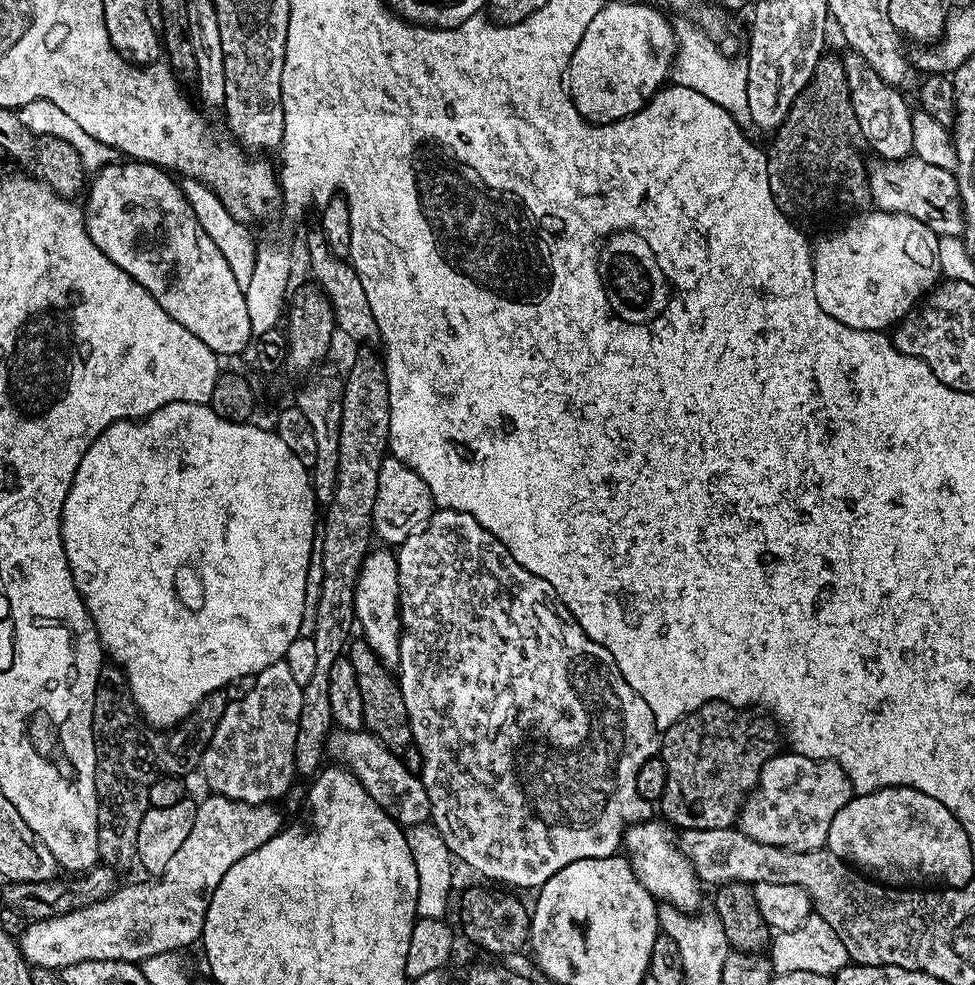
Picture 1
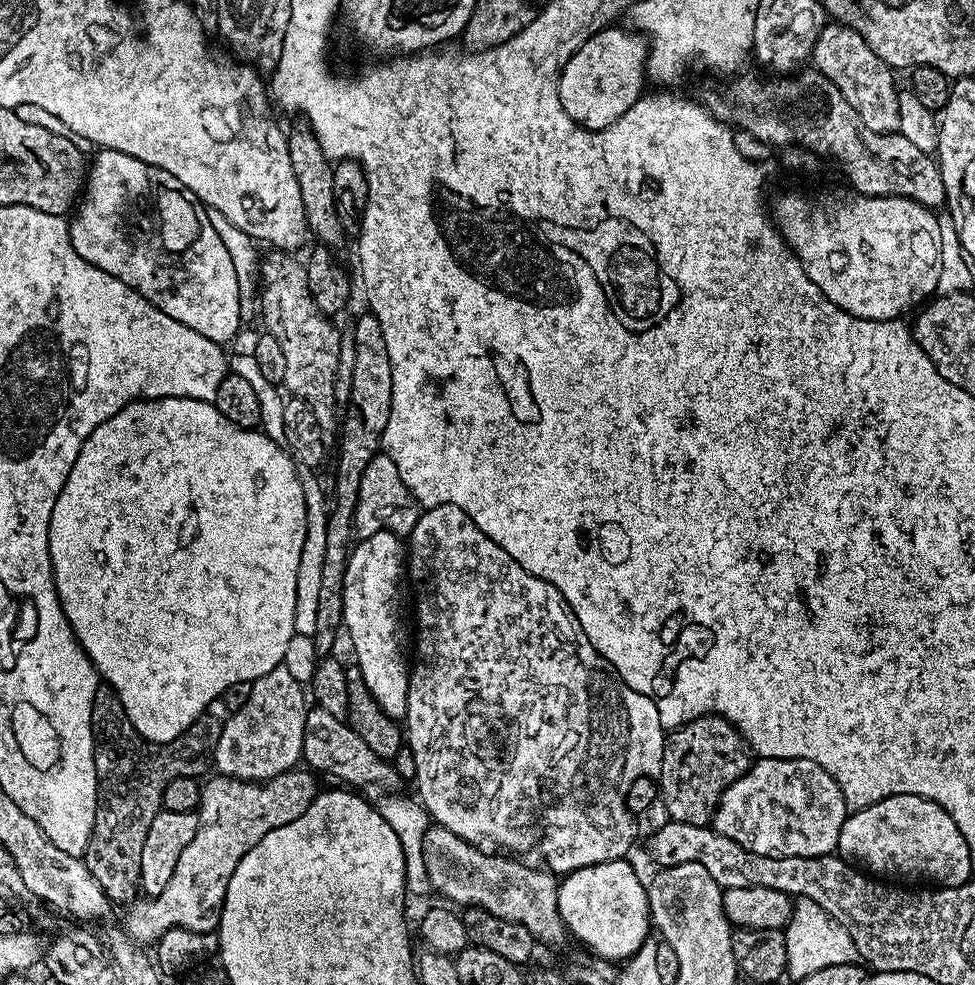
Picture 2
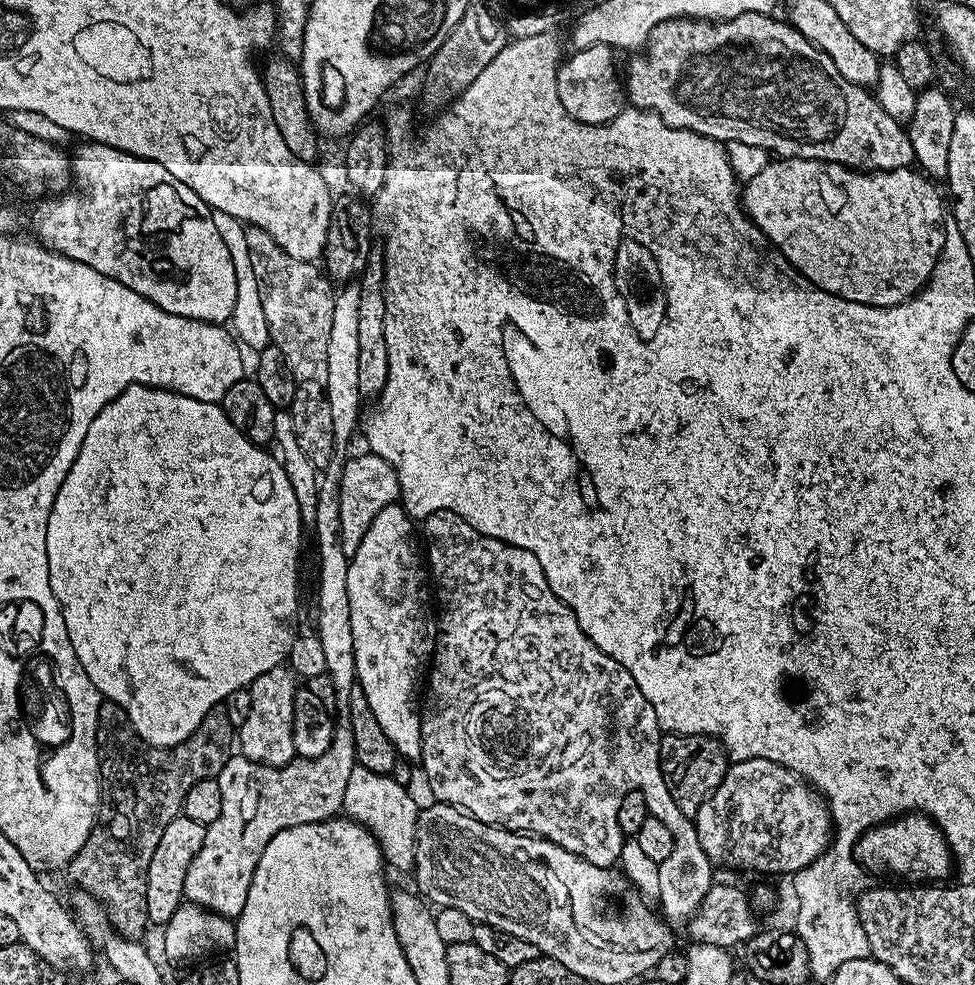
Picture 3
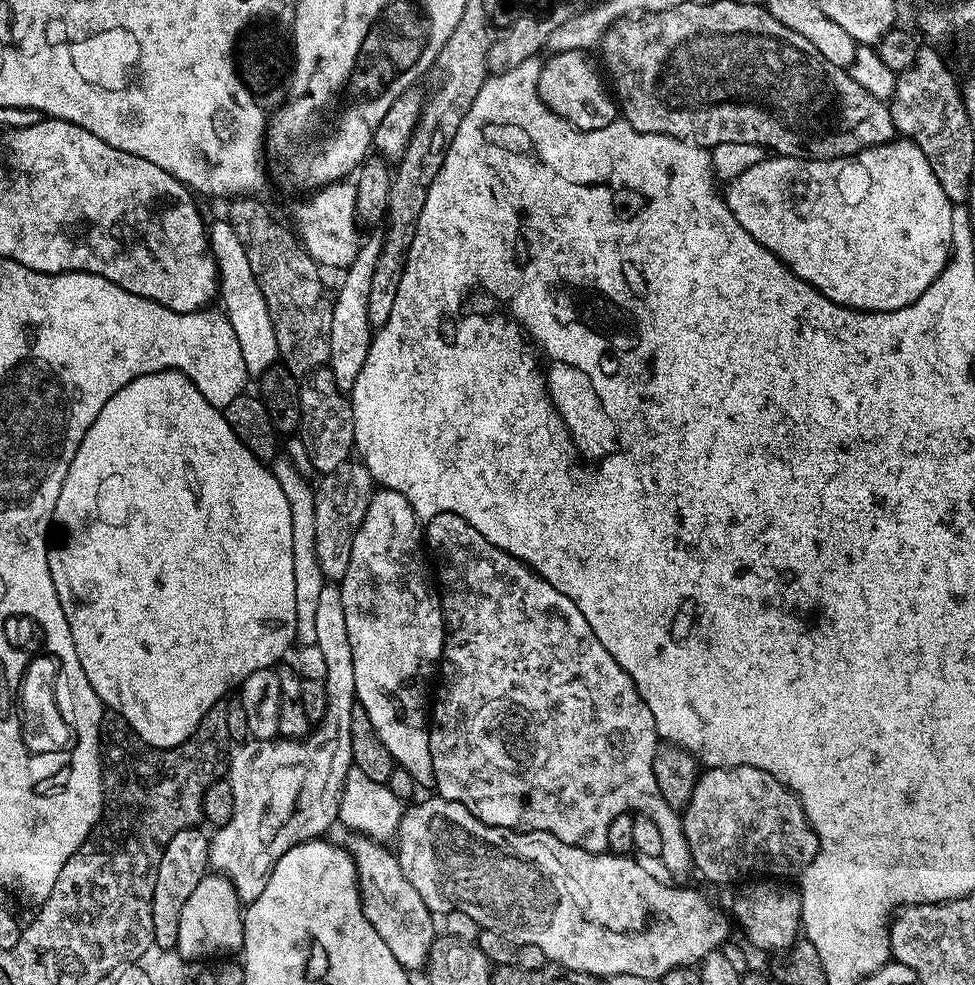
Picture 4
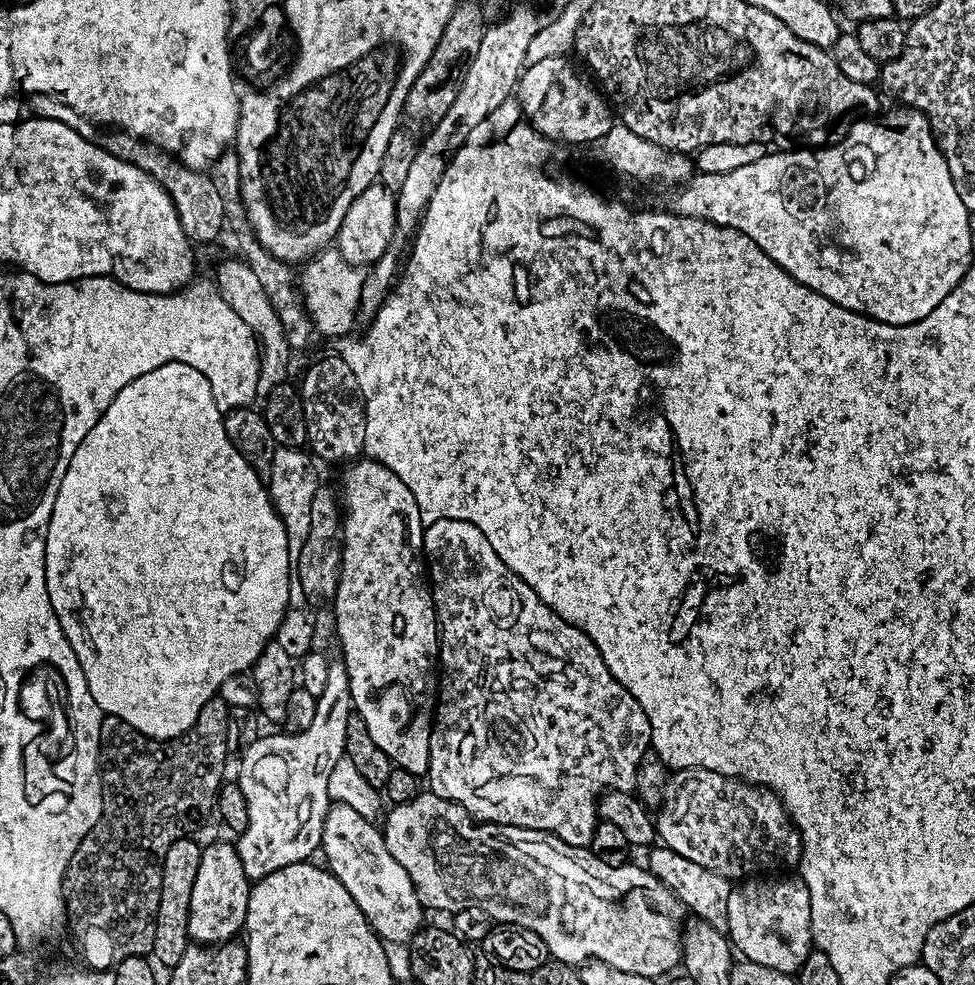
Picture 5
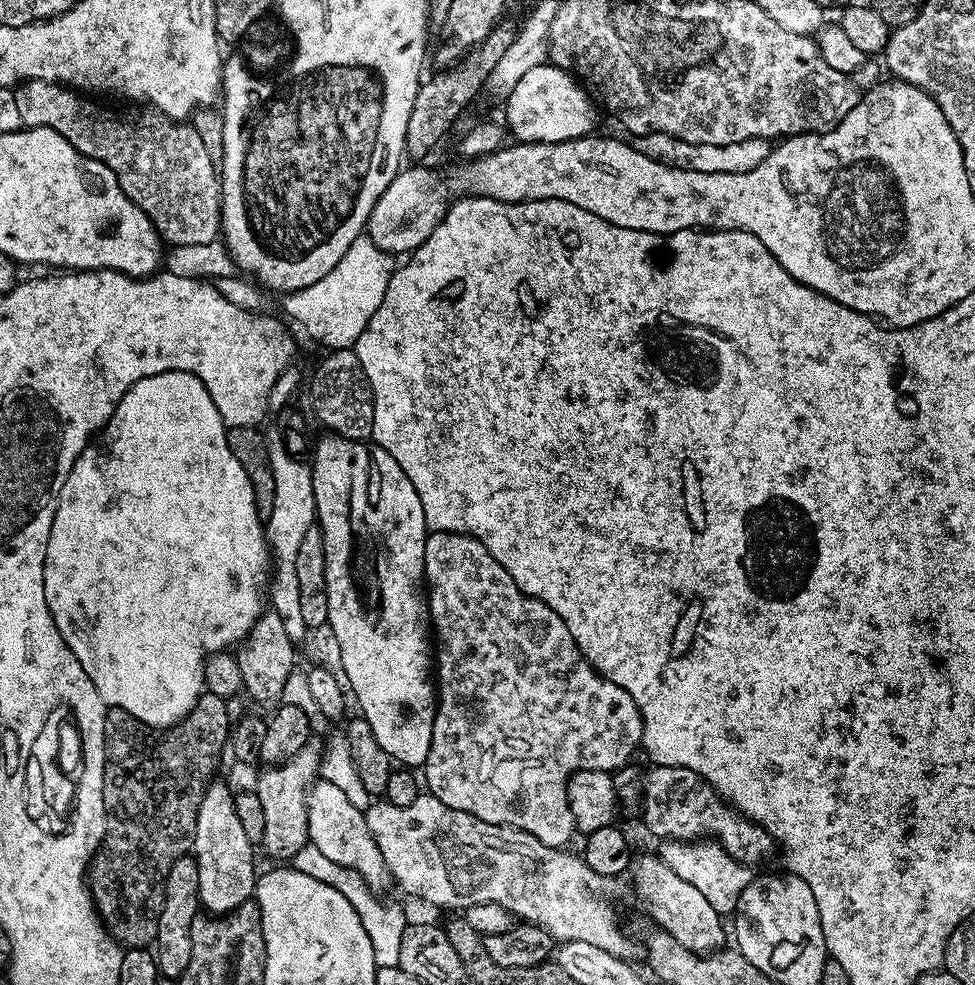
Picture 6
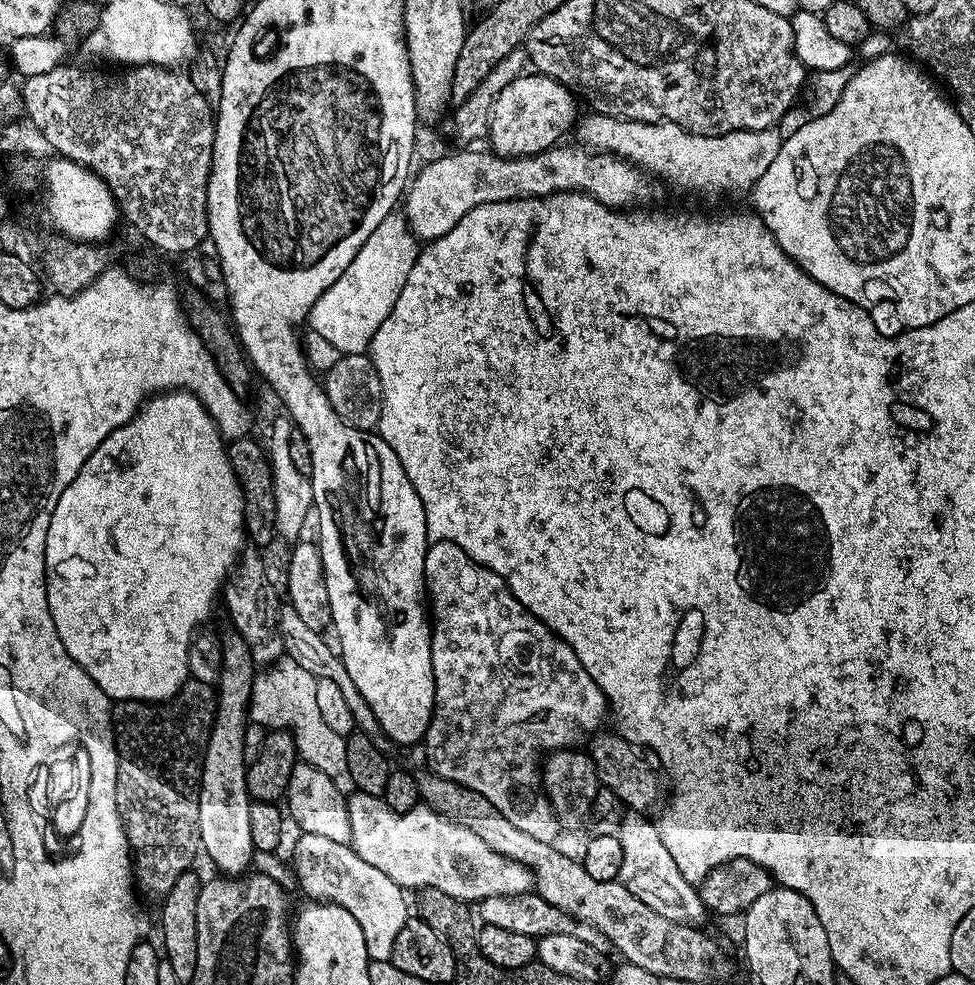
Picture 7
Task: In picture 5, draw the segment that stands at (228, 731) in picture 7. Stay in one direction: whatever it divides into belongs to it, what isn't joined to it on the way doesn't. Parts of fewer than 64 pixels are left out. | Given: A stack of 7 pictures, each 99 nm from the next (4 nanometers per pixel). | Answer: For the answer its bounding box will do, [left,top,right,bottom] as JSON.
[189,843,250,946]

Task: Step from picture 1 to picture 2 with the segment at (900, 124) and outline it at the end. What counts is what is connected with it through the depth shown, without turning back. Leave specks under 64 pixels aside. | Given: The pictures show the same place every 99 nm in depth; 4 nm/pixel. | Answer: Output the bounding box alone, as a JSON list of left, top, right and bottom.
[810,23,900,132]

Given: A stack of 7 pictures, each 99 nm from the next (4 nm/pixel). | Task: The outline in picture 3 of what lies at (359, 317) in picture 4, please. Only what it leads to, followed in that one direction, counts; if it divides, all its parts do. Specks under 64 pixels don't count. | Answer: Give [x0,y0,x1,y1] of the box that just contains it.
[322,282,362,450]

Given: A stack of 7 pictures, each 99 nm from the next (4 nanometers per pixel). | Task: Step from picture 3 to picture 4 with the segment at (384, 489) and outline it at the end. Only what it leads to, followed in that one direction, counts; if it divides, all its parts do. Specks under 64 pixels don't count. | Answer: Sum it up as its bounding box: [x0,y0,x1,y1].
[314,458,374,582]

